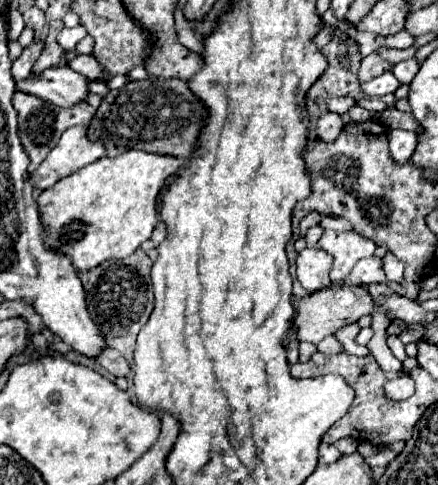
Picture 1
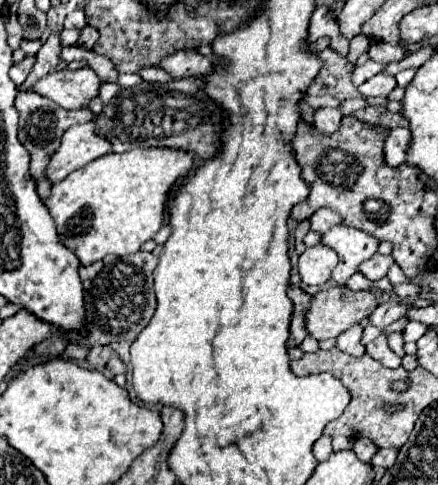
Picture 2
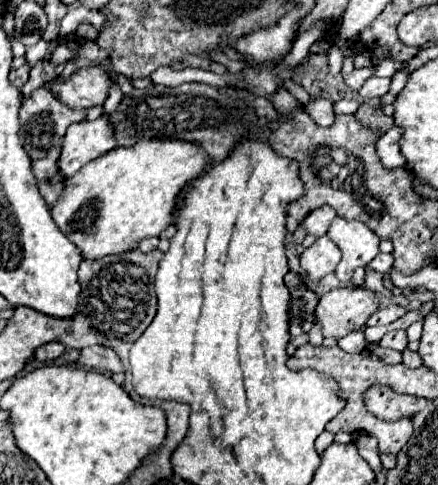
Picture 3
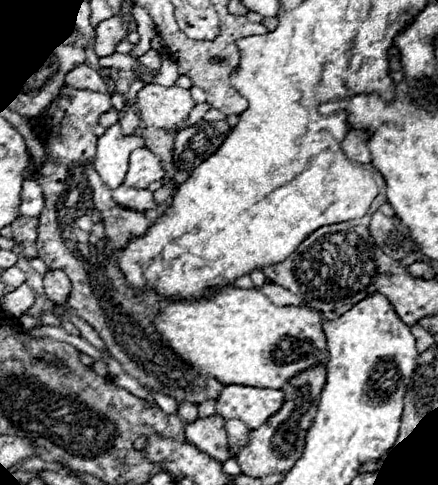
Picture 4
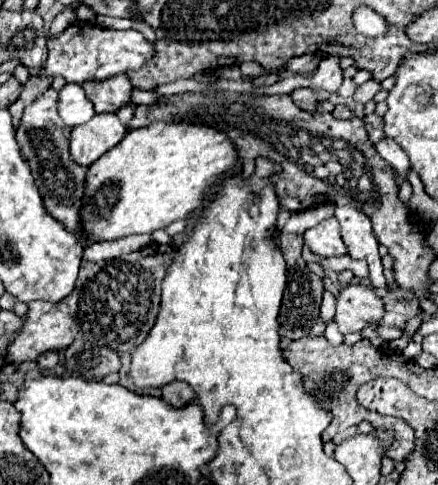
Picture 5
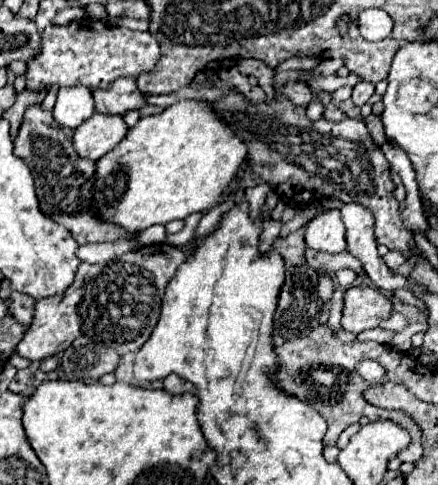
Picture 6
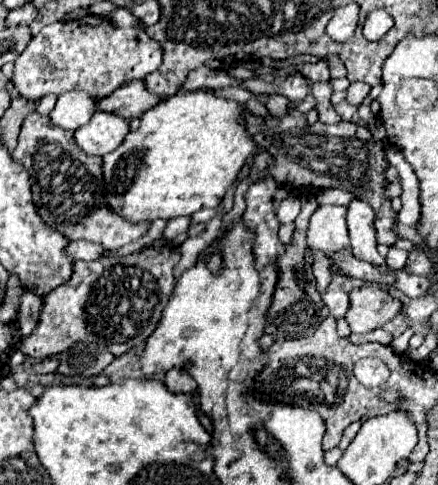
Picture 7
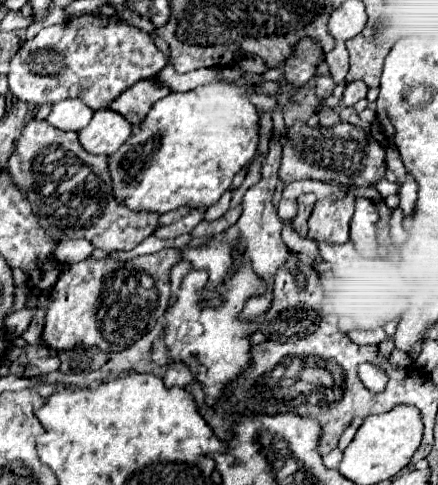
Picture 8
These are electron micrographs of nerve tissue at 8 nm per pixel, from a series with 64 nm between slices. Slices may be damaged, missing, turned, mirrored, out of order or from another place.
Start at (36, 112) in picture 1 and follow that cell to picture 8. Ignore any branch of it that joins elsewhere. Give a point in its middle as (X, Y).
(70, 190)

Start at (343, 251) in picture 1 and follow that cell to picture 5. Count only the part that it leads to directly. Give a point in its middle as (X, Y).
(356, 230)

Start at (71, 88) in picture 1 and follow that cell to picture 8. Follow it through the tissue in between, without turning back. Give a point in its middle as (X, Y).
(134, 103)

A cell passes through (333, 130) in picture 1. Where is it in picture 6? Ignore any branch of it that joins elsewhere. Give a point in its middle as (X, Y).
(300, 94)

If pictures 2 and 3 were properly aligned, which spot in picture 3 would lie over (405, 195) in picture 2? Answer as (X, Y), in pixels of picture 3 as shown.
(405, 195)

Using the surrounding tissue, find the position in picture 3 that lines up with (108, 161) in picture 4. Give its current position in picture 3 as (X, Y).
(356, 231)

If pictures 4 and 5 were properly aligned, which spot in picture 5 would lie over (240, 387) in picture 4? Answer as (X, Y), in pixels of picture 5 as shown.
(108, 147)

